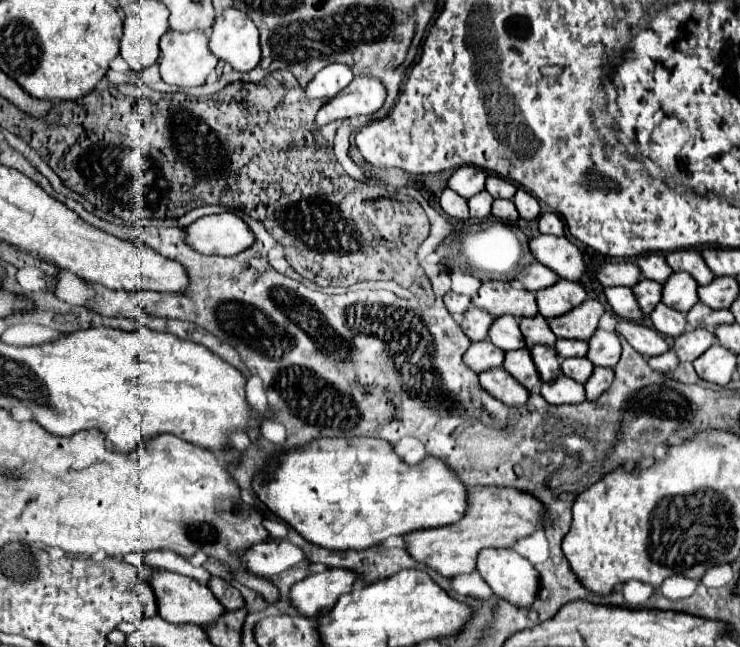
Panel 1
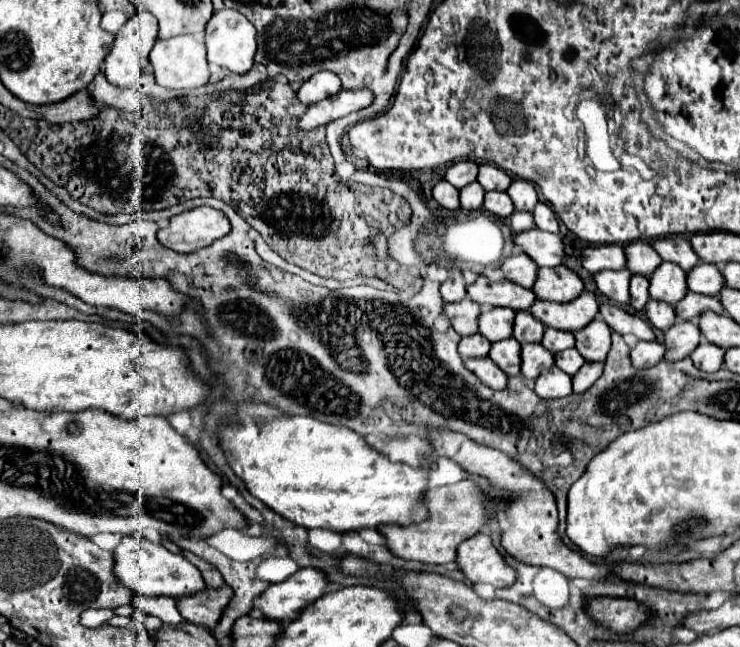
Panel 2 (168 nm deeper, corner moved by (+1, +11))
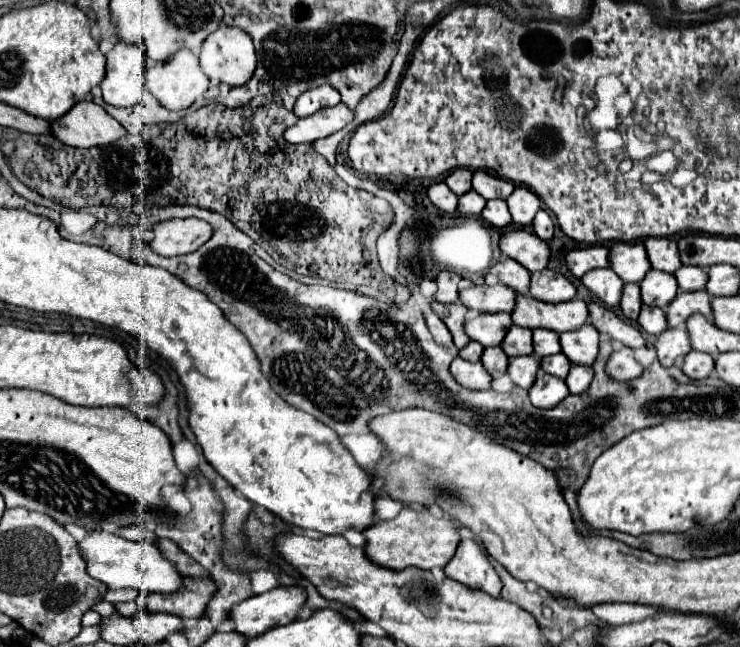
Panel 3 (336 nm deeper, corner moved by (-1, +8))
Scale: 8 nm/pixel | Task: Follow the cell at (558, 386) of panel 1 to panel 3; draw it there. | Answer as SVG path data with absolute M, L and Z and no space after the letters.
M540 373L530 389L530 401L538 409L552 409L568 395L570 391L564 379L556 379L556 375L548 375L548 373Z

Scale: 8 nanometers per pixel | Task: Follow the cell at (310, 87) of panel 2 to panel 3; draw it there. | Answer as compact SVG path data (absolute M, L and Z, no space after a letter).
M318 85L314 89L304 91L294 103L294 111L298 117L308 117L324 107L334 107L340 103L340 93L332 85Z

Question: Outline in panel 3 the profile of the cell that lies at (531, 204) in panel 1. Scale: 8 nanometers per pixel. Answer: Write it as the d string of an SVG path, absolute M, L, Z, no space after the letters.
M518 185L510 199L506 199L508 209L512 213L512 221L518 225L528 225L532 223L536 211L540 209L540 199L536 193L532 193L528 187Z

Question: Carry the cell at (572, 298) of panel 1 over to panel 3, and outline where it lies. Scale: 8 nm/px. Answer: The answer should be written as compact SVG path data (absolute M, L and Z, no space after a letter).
M542 269L532 273L530 295L544 303L564 303L574 299L576 287L564 275L550 269Z

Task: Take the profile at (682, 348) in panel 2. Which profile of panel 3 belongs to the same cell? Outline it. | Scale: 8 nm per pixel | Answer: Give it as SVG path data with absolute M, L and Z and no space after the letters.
M686 327L666 329L656 339L656 351L658 351L658 361L662 363L662 367L672 367L678 357L688 355L692 351L692 345L690 345Z

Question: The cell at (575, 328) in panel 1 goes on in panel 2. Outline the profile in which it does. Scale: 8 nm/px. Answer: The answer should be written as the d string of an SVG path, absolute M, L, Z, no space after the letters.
M582 292L576 300L566 304L536 300L528 312L544 326L576 332L578 328L584 328L598 314L598 302L592 292Z

